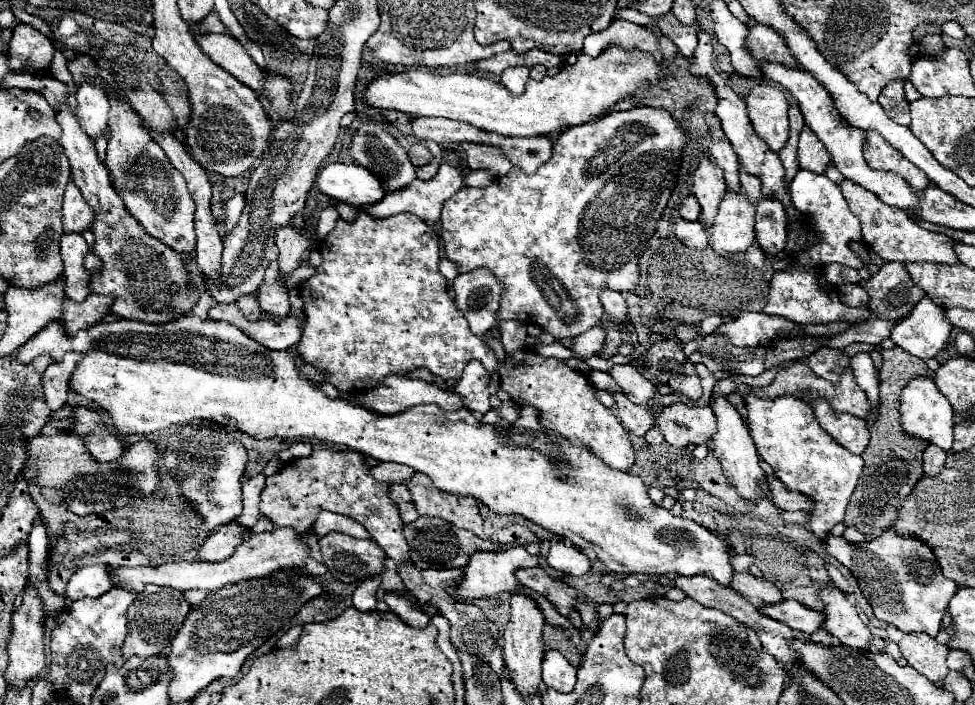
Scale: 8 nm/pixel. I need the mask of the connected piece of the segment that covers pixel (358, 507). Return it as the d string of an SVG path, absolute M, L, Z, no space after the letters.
M313 450L311 456L293 460L267 478L261 492L261 512L269 516L275 526L289 526L293 530L307 532L321 510L357 520L369 530L373 540L395 564L411 564L409 546L403 536L403 520L397 504L389 498L389 484L383 484L371 476L363 454L355 450Z

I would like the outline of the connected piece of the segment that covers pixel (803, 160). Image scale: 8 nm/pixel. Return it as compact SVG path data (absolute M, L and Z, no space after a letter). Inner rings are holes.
M804 126L800 133L797 160L801 168L811 170L815 174L825 174L827 164L833 164L831 154L825 150L823 142L817 138L809 126Z

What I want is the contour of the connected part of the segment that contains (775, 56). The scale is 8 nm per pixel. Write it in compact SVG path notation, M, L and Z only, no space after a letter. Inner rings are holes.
M756 22L747 28L749 28L749 34L745 38L745 48L751 50L751 54L757 60L806 72L794 58L792 59L784 40L771 27Z

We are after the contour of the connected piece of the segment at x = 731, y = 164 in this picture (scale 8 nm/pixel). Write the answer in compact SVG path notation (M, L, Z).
M707 114L707 126L709 126L709 134L711 134L711 146L709 146L709 152L713 154L715 162L725 170L725 182L727 182L727 188L739 192L741 186L739 186L739 162L737 162L737 156L727 140L727 136L723 134L721 130L721 122L717 118L717 114Z

